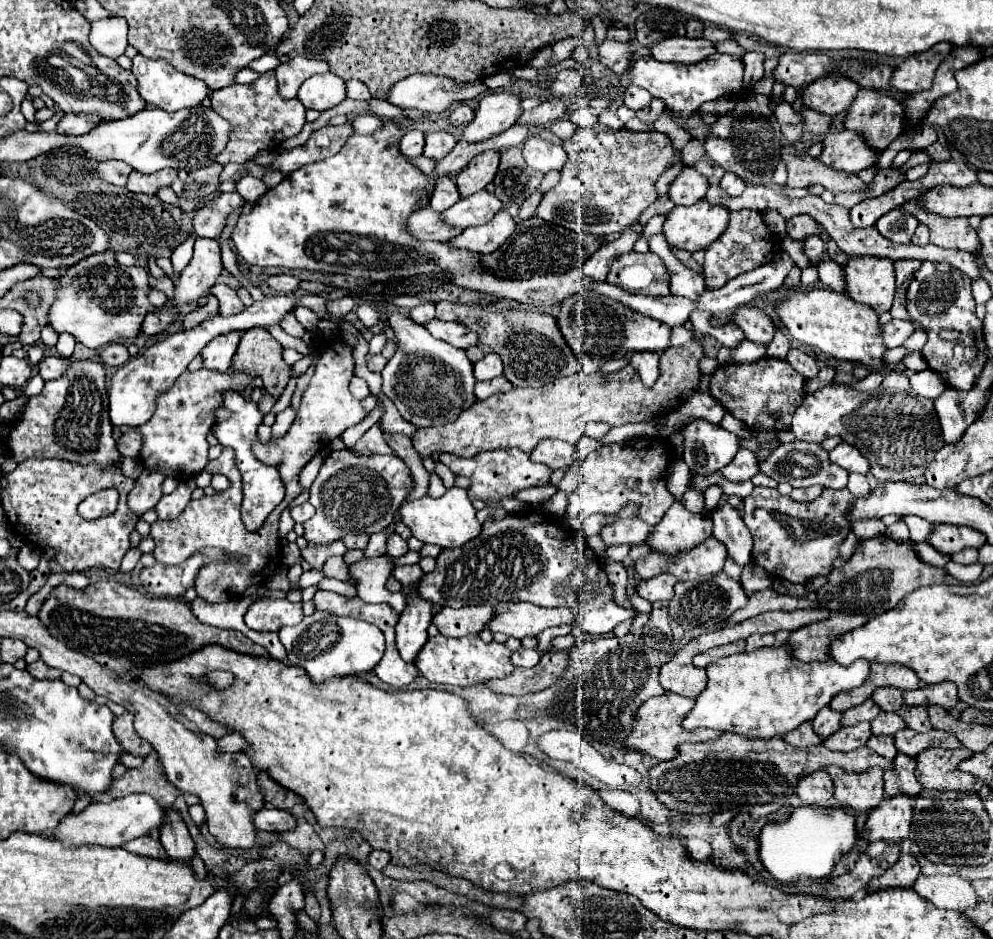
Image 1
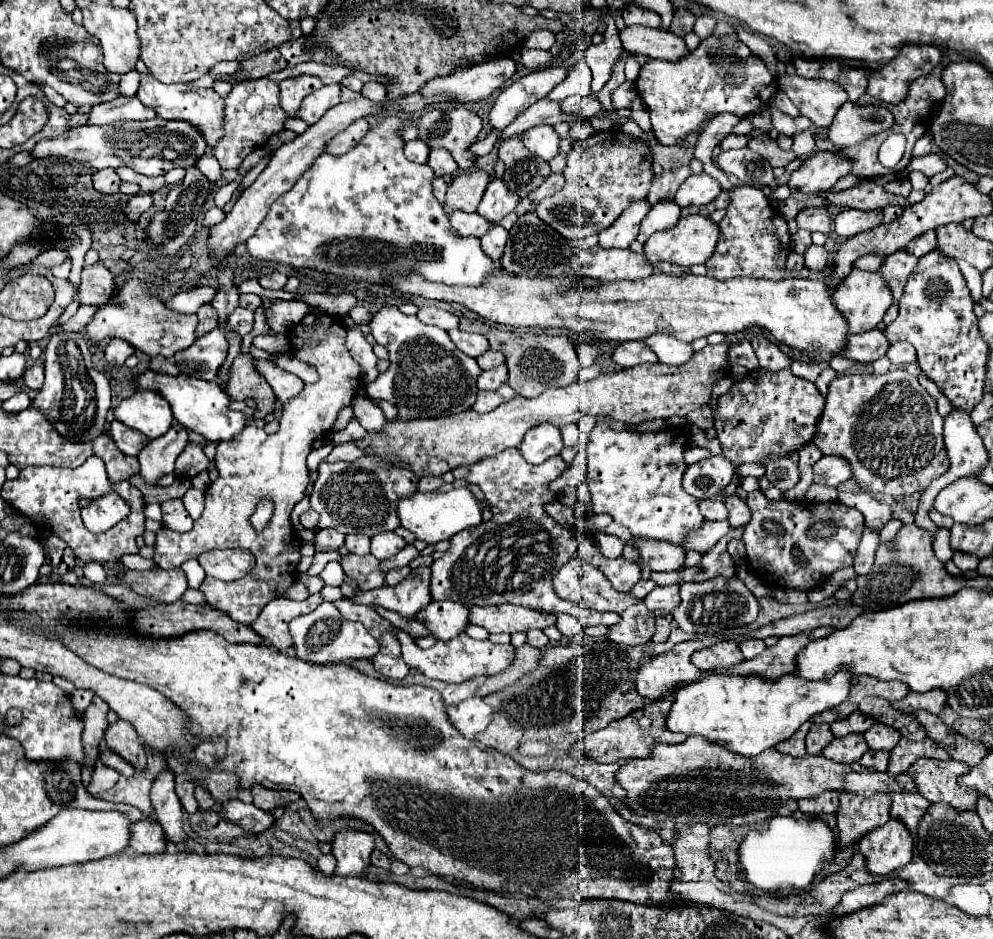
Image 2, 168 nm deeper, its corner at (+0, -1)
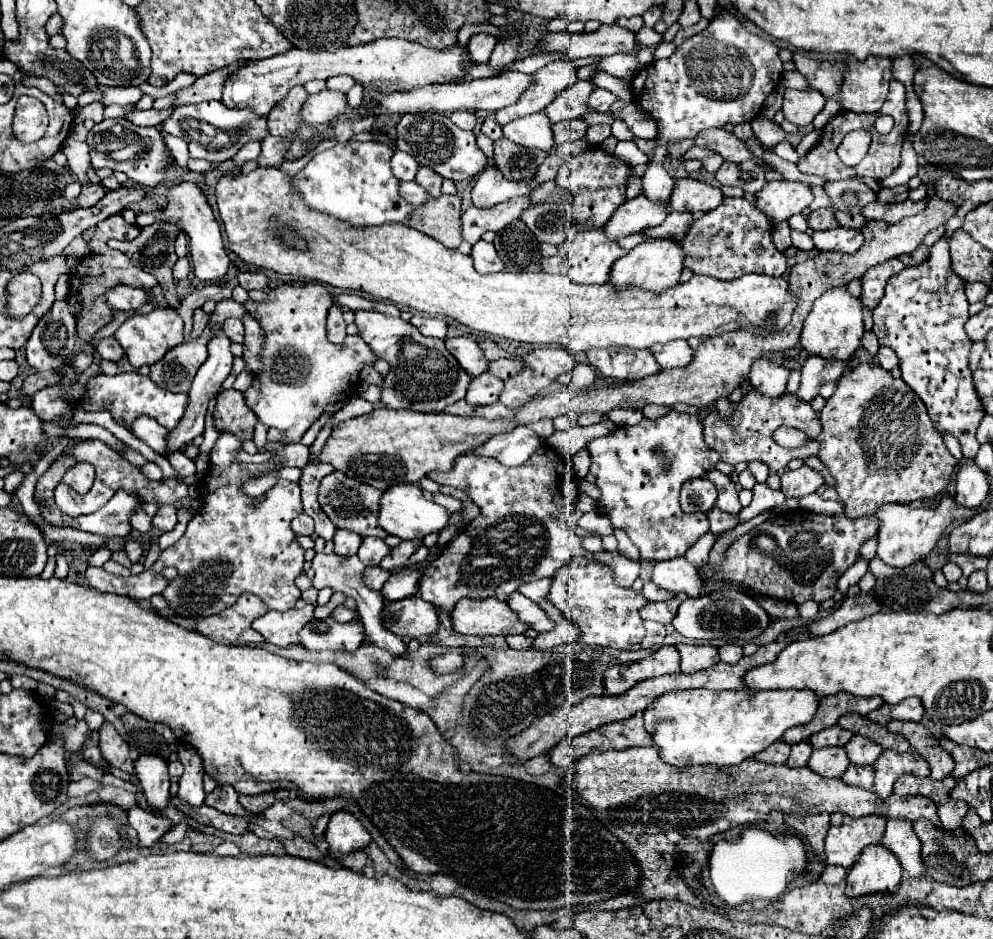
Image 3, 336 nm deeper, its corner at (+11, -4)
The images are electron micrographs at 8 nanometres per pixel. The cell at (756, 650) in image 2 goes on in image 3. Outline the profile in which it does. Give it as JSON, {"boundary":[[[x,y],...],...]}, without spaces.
{"boundary":[[[722,645],[722,647],[718,647],[718,655],[720,655],[722,663],[734,665],[742,659],[742,647],[740,645]]]}

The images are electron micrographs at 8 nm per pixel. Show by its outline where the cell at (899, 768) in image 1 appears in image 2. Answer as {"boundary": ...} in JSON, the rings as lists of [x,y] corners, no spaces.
{"boundary":[[[893,792],[891,794],[891,818],[901,818],[905,822],[905,826],[915,834],[917,822],[919,818],[925,814],[929,802],[925,798],[921,798],[921,794],[917,792]]]}

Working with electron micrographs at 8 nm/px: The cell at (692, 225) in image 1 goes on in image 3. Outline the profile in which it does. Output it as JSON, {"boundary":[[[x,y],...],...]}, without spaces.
{"boundary":[[[644,241],[612,265],[608,283],[616,289],[636,287],[652,293],[662,293],[678,283],[680,273],[684,269],[682,257],[686,257],[686,253],[682,253],[682,245],[674,245],[674,241]]]}

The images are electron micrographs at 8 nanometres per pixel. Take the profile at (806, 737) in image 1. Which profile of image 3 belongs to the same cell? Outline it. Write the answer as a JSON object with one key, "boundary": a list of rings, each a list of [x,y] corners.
{"boundary":[[[774,741],[774,745],[770,745],[770,749],[764,749],[762,753],[758,753],[758,757],[754,757],[756,761],[762,763],[774,763],[774,765],[784,765],[786,759],[790,755],[790,745],[786,745],[784,741]]]}

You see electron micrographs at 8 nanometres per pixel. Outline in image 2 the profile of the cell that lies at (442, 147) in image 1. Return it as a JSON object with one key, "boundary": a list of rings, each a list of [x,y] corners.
{"boundary":[[[431,148],[429,152],[429,162],[427,162],[433,172],[437,176],[443,176],[443,174],[453,174],[457,170],[457,162],[453,160],[453,156],[449,154],[449,150],[445,148]]]}

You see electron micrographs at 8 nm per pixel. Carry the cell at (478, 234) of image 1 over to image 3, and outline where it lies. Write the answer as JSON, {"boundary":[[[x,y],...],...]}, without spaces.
{"boundary":[[[478,241],[474,247],[472,247],[472,259],[474,259],[474,267],[478,273],[484,273],[484,275],[490,275],[490,273],[500,273],[504,271],[504,261],[498,257],[496,249],[492,243],[486,243],[486,241]]]}

